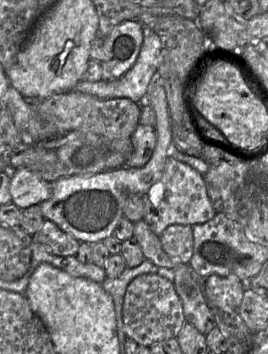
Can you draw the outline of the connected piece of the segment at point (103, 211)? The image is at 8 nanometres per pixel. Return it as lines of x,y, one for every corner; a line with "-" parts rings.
155,73
150,81
149,105
156,115
157,143
152,157
141,168
122,166
93,175
62,177
52,184
52,196
40,203
45,219
54,222
62,231
80,243
93,245
114,235
115,228
124,217
124,207
131,194
145,194
163,177
165,164
172,149
172,127
163,79

